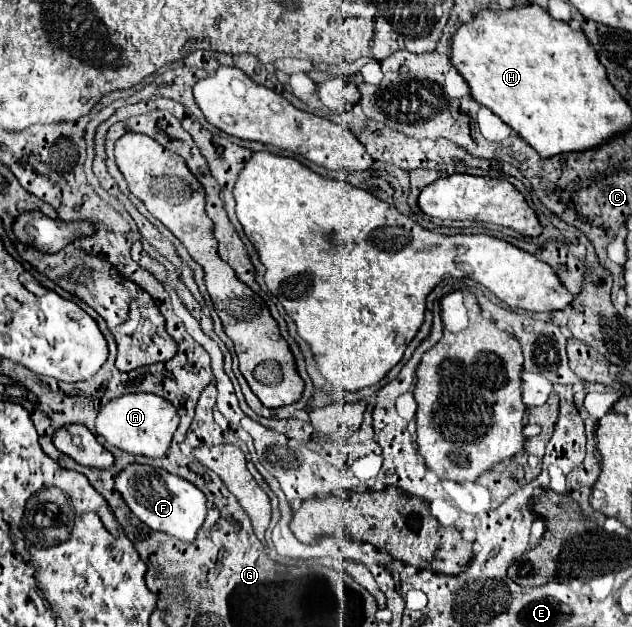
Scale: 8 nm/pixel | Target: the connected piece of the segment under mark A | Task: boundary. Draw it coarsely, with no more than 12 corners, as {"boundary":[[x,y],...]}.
{"boundary":[[123,394],[97,414],[97,434],[131,454],[163,456],[177,408]]}

